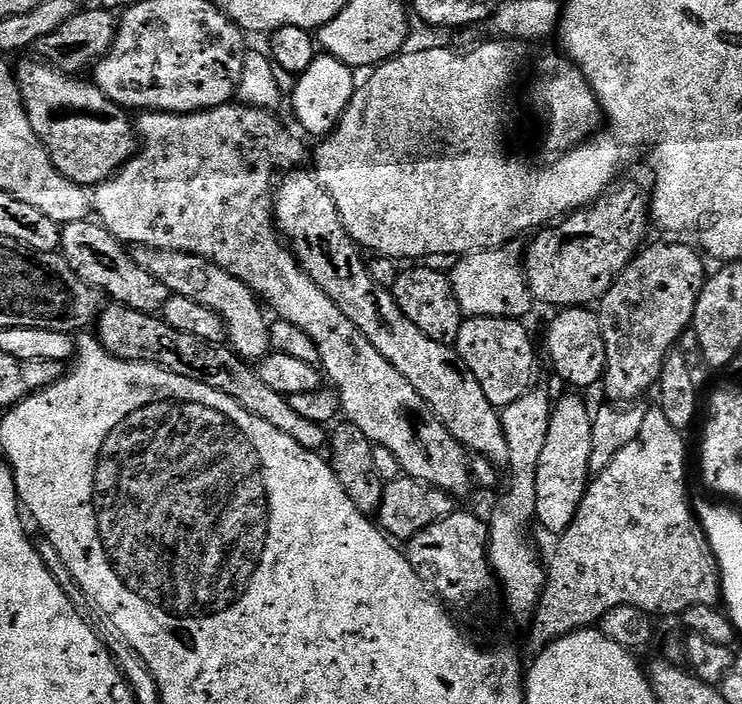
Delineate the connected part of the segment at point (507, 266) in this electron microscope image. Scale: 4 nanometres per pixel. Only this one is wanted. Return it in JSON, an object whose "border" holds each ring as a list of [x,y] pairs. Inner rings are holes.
{"border":[[[505,246],[487,252],[470,252],[455,261],[456,269],[451,269],[450,279],[465,317],[493,316],[520,320],[534,308],[532,291],[528,289],[528,280],[524,277],[521,253],[516,253],[514,249]]]}

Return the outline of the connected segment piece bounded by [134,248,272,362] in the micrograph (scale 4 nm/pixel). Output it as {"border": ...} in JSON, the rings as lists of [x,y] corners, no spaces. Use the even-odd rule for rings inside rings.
{"border":[[[136,248],[134,255],[138,266],[150,270],[150,274],[154,274],[154,278],[158,278],[158,282],[162,282],[162,286],[170,289],[173,296],[190,298],[202,306],[210,306],[210,310],[218,313],[224,320],[227,343],[232,351],[237,352],[242,359],[249,362],[259,362],[268,355],[272,347],[270,334],[268,333],[269,317],[264,317],[265,309],[256,293],[250,290],[250,286],[246,286],[241,280],[234,278],[234,274],[222,270],[222,266],[218,266],[213,260],[207,260],[201,256],[186,254],[185,252],[166,252],[157,248]]]}

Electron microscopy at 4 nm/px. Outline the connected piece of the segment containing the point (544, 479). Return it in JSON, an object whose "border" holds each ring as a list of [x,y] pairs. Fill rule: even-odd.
{"border":[[[568,394],[555,401],[552,417],[549,420],[549,433],[546,446],[543,447],[542,458],[538,461],[536,489],[535,523],[541,524],[548,532],[561,534],[578,514],[578,506],[582,502],[584,492],[590,483],[590,442],[592,441],[592,417],[584,405],[583,395]]]}

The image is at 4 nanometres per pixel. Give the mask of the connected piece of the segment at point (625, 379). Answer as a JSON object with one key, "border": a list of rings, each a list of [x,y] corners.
{"border":[[[650,244],[637,252],[614,286],[598,302],[602,338],[606,338],[602,389],[616,406],[639,401],[636,400],[639,396],[659,385],[666,358],[677,347],[680,336],[692,327],[696,303],[706,279],[705,257],[695,247]]]}

